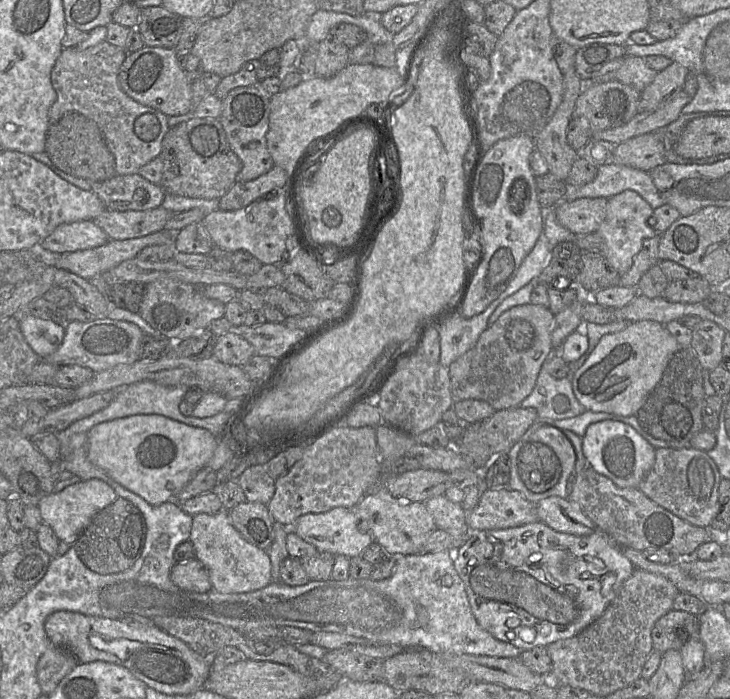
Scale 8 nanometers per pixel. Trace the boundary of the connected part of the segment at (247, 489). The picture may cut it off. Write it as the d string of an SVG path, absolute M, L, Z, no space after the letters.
M252 465L246 468L237 479L246 501L267 505L275 493L276 480L270 475L266 465Z

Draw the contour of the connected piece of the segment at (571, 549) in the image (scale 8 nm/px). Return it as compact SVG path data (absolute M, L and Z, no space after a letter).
M537 521L506 529L471 531L468 540L460 548L450 549L449 554L454 562L454 567L459 577L464 582L468 601L478 624L491 633L496 639L510 643L521 651L525 651L531 650L537 646L546 647L548 644L557 640L573 637L603 614L606 607L617 595L622 584L635 570L631 561L622 554L613 541L614 540L602 530L598 530L587 536L577 536L555 531L543 522Z

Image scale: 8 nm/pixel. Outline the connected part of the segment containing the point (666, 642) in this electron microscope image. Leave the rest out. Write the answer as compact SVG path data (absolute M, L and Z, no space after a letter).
M671 609L654 624L651 632L653 651L679 650L692 638L699 637L697 616Z

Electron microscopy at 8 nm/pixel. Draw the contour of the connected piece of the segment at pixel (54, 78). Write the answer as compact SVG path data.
M105 40L85 50L63 48L50 76L57 97L48 111L49 125L72 111L95 121L115 158L117 175L138 174L142 166L158 157L163 138L170 128L165 114L134 101L121 90L118 74L127 55L126 49Z

